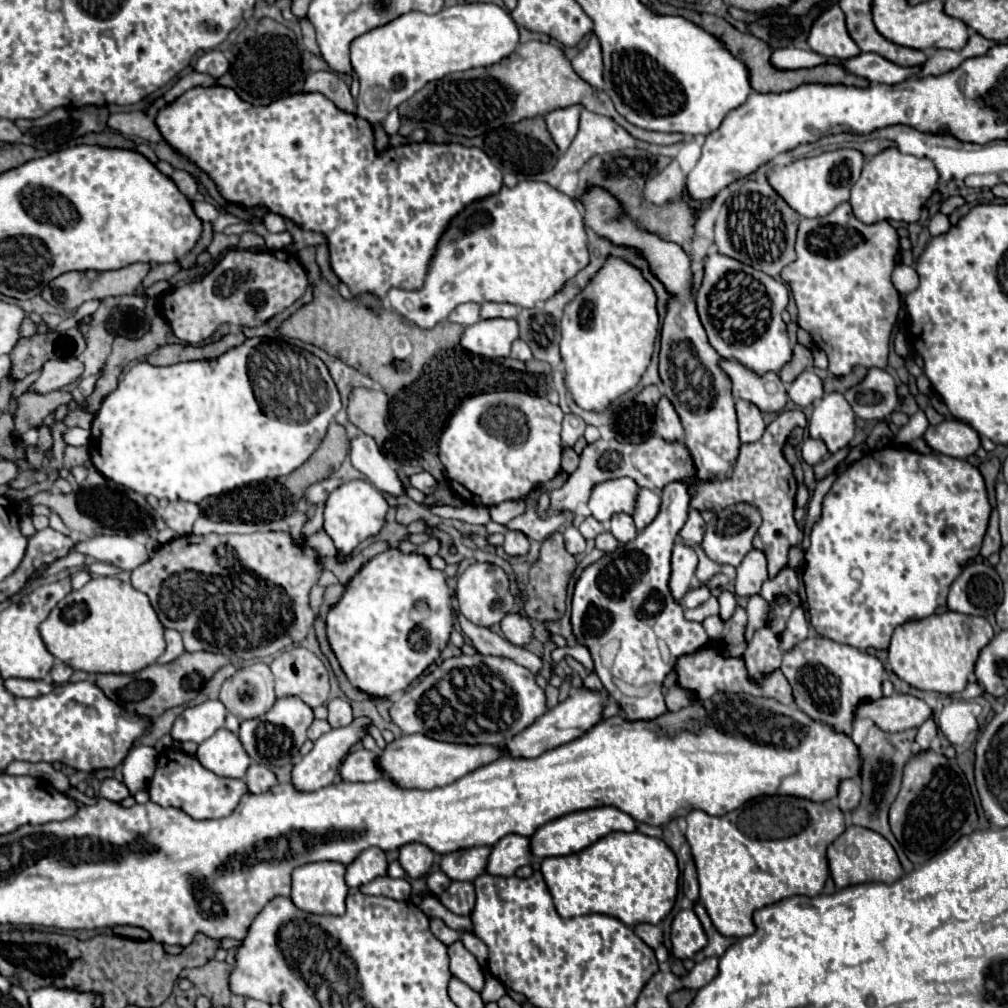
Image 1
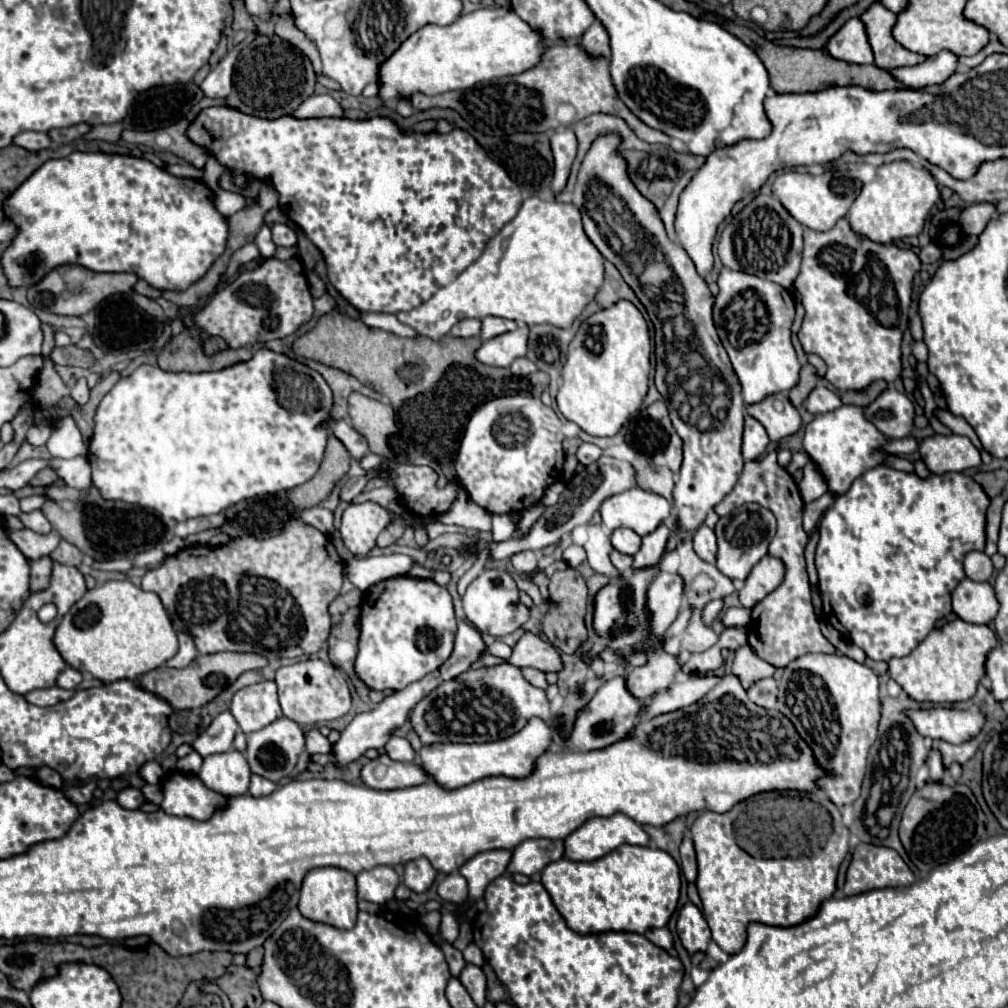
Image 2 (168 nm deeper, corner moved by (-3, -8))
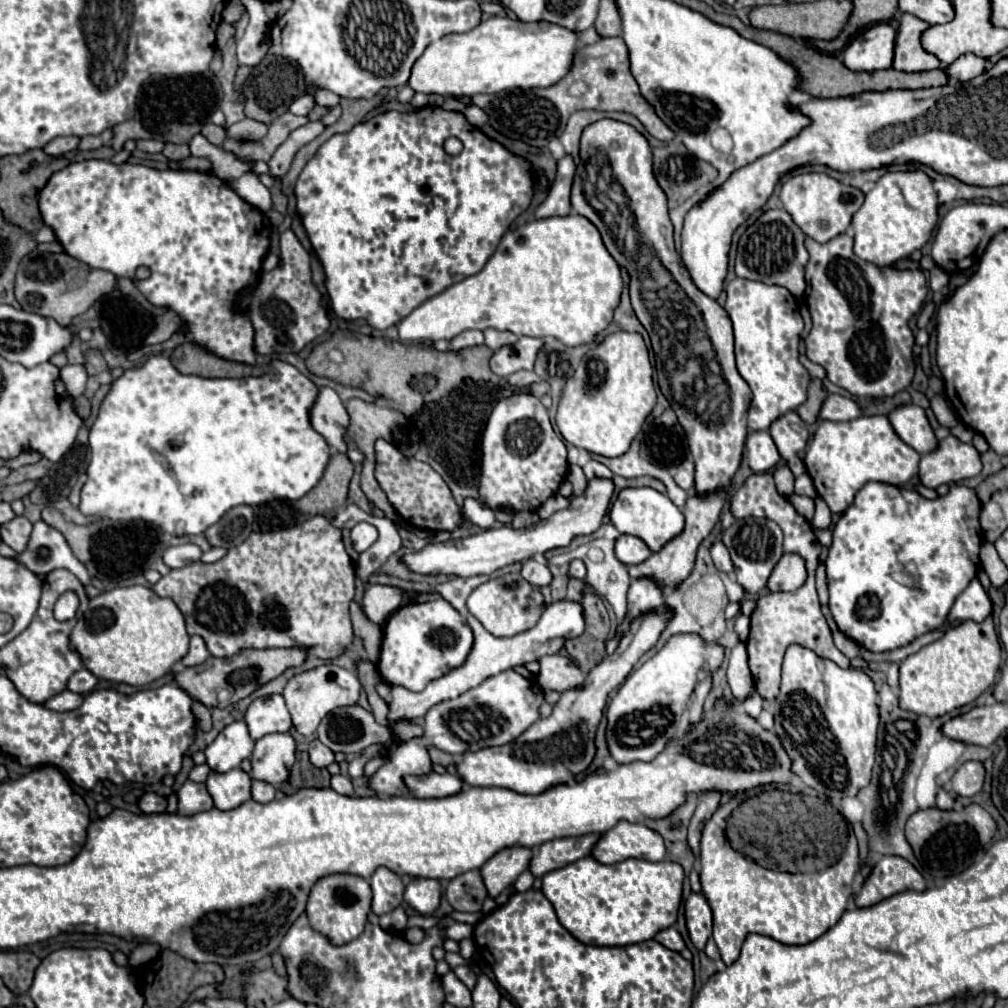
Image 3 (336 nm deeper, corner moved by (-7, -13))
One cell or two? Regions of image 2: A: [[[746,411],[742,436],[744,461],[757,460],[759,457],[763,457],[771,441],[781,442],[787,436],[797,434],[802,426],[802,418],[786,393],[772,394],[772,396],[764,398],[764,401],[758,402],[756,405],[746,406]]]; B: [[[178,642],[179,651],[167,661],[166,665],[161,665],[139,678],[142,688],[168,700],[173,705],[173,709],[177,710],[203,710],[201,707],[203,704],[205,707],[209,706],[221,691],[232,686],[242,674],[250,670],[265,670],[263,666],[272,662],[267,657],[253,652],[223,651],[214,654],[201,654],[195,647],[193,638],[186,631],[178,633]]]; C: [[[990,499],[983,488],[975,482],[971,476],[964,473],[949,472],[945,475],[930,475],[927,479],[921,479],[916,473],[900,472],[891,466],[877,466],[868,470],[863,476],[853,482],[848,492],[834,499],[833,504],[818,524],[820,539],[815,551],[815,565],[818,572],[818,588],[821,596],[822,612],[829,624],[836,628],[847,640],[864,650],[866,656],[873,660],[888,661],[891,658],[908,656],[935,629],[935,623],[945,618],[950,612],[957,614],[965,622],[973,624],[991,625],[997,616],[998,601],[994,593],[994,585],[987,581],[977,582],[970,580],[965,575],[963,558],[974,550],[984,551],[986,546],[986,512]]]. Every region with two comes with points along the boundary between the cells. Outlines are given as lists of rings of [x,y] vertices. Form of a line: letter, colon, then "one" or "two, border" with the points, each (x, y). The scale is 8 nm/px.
A: two, border (747, 414), (752, 415), (761, 424), (771, 440)
B: two, border (199, 654), (184, 667), (169, 667), (166, 665)
C: two, border (965, 577), (951, 592), (952, 610)

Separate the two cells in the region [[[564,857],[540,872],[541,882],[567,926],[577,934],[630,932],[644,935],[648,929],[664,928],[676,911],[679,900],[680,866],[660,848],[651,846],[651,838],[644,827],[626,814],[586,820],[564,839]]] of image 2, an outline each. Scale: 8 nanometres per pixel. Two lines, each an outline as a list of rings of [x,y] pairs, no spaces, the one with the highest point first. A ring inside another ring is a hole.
[[[615,813],[605,818],[596,817],[586,820],[581,827],[564,839],[564,843],[564,857],[573,861],[593,861],[606,856],[622,844],[650,847],[651,838],[644,827],[637,824],[632,818],[629,818],[626,814]]]
[[[622,844],[606,856],[593,861],[573,861],[563,857],[540,872],[541,882],[567,926],[577,934],[630,932],[644,935],[648,929],[664,928],[676,911],[679,900],[680,866],[664,850],[656,847]]]

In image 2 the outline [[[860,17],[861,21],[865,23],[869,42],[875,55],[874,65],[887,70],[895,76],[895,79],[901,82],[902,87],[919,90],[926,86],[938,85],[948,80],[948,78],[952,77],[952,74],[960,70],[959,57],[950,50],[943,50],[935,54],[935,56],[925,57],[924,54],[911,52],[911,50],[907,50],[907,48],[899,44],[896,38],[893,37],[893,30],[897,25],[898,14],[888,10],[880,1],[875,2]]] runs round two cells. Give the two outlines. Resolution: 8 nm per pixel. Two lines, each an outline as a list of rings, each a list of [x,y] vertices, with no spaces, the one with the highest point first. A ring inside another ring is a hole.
[[[880,1],[875,2],[860,17],[865,23],[869,42],[875,55],[874,65],[878,68],[889,71],[916,66],[926,60],[924,54],[907,50],[893,37],[898,14],[888,10]]]
[[[943,50],[935,56],[926,57],[925,61],[916,66],[890,69],[888,72],[901,82],[902,87],[919,90],[945,82],[960,70],[959,65],[959,57],[955,53]]]

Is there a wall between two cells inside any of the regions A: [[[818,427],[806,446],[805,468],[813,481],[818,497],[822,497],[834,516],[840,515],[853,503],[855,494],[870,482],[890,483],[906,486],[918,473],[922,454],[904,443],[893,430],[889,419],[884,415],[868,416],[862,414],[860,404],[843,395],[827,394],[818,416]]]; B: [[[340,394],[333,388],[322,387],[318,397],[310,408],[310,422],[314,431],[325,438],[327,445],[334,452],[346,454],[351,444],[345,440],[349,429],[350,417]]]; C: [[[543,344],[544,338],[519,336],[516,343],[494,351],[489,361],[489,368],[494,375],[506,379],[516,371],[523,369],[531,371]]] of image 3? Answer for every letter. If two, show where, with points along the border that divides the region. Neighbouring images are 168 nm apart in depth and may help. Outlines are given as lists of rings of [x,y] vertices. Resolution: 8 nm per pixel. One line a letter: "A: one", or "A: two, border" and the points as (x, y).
A: two, border (861, 413), (859, 416), (843, 421), (819, 419)
B: one
C: one

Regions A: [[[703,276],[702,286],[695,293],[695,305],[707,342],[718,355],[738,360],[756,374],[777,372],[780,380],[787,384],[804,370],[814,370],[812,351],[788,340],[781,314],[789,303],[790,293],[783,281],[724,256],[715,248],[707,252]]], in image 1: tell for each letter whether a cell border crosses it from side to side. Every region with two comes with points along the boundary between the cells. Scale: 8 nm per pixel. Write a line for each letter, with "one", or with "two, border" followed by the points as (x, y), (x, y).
A: two, border (793, 345), (790, 358), (778, 372)

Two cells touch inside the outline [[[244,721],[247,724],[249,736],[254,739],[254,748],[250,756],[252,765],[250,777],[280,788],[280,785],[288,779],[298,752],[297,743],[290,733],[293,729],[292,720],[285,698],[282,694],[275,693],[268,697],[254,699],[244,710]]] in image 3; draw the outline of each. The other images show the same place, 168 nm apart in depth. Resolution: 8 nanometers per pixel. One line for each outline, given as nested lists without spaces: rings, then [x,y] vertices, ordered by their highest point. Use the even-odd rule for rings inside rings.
[[[280,693],[254,699],[244,710],[244,721],[249,736],[254,740],[271,733],[285,733],[293,729],[285,698]]]
[[[290,732],[271,733],[254,740],[250,756],[250,777],[280,788],[289,777],[296,760],[296,752],[297,743]]]

